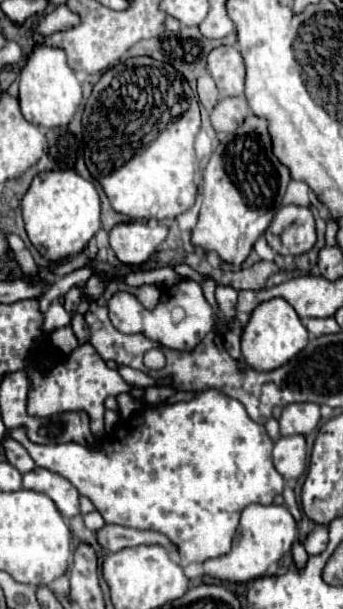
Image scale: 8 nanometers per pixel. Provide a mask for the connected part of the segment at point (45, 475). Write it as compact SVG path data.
M35 467L33 471L23 475L23 487L31 489L31 491L45 493L47 497L51 497L53 503L57 505L57 509L65 517L73 517L79 513L79 493L59 473Z

